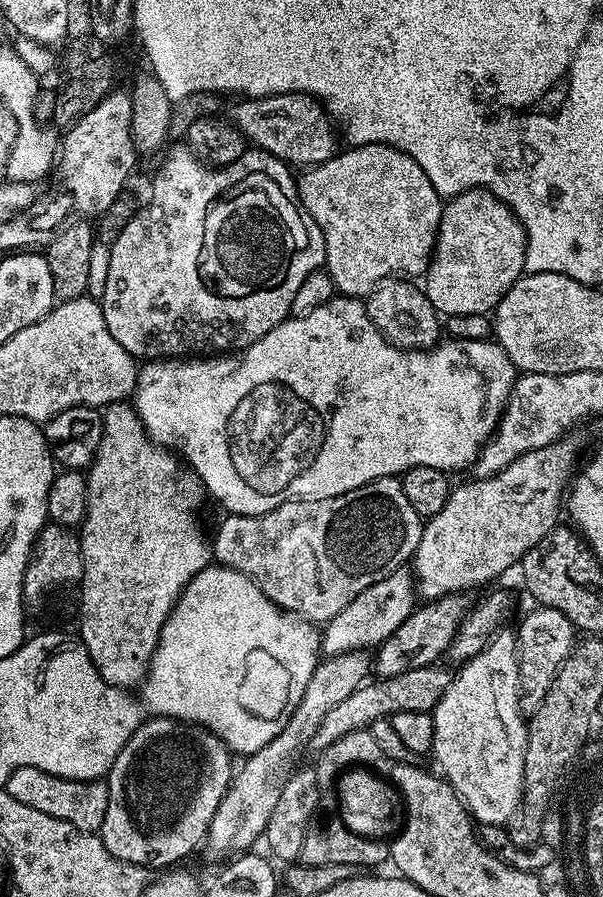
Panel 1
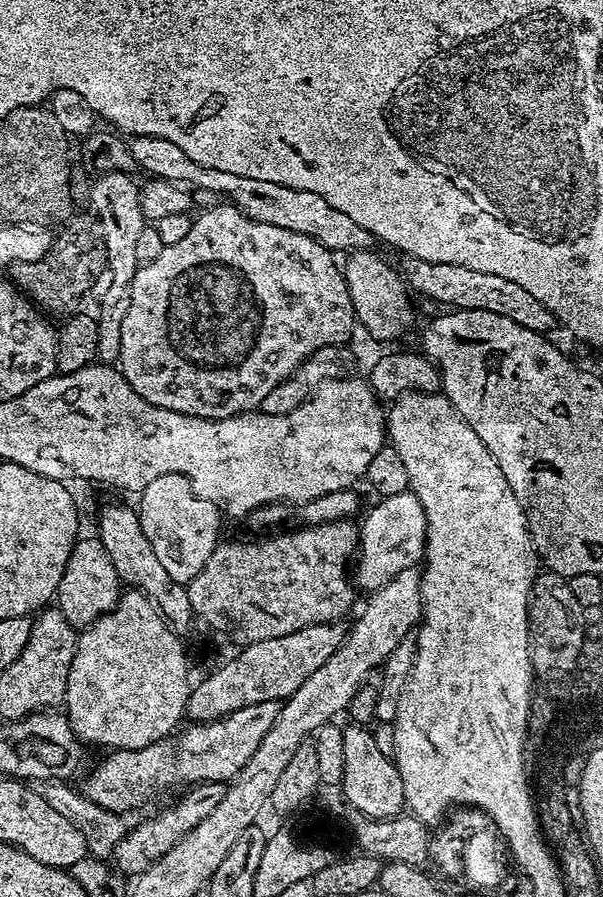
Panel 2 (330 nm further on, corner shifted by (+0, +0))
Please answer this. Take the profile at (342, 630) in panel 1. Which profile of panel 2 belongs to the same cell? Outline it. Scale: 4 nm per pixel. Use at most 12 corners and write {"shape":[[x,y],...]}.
{"shape":[[274,700],[109,751],[82,795],[129,814],[170,787],[231,781]]}

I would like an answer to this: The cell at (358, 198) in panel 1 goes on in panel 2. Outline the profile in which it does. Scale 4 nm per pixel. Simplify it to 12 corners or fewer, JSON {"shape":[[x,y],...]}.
{"shape":[[373,250],[343,261],[356,323],[376,340],[412,324],[410,289]]}

